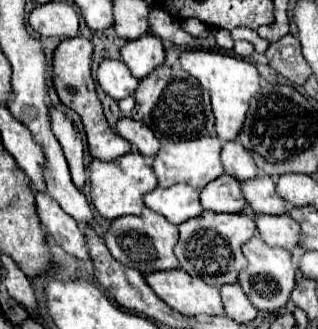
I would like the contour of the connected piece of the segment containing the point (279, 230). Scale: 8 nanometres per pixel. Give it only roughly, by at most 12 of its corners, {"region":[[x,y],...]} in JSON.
{"region":[[257,215],[261,239],[293,251],[301,229],[289,215]]}

